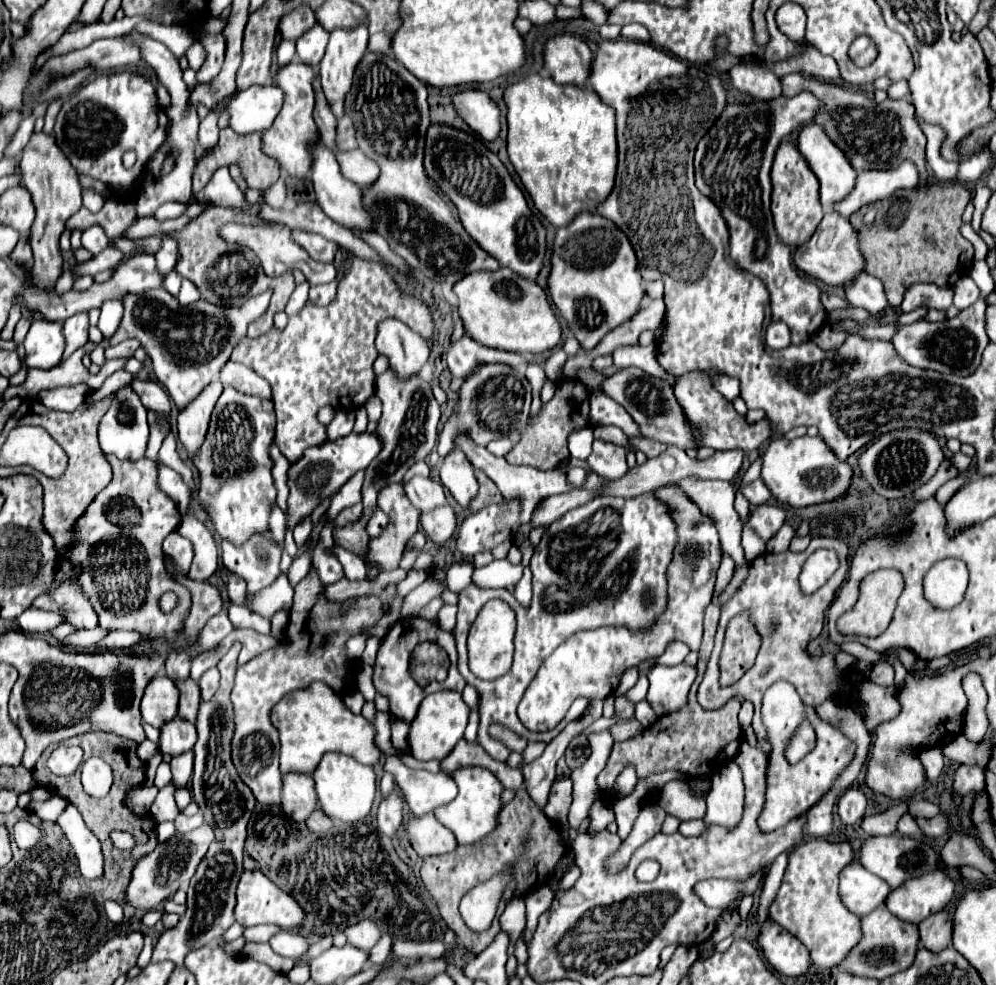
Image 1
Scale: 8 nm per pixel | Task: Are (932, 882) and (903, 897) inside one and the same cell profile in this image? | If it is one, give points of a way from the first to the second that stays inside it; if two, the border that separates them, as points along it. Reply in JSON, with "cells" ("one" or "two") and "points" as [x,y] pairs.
{"cells":"one","points":[[917,891]]}

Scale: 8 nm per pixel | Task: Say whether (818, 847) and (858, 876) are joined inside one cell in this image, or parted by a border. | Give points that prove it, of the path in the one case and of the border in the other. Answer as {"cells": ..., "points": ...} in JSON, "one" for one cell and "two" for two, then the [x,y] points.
{"cells":"two","points":[[857,861],[851,863],[851,866],[845,867],[845,870],[841,874],[839,893],[842,894],[842,899]]}

